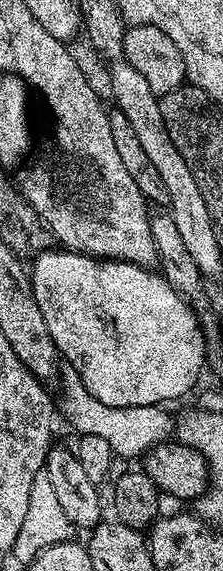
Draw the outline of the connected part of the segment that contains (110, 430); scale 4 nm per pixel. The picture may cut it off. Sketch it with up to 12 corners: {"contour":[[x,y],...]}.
{"contour":[[69,364],[58,368],[58,412],[117,457],[169,439],[158,404],[106,406]]}

